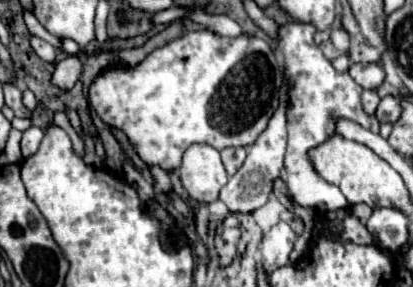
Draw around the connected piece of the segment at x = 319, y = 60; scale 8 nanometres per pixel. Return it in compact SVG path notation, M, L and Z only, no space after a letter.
M289 22L277 32L277 48L283 54L283 76L285 82L289 84L287 96L287 132L289 132L289 142L287 142L287 154L285 154L285 170L287 170L287 188L291 198L299 206L309 206L315 208L317 212L329 212L329 210L339 210L349 206L345 196L341 194L339 188L333 184L327 184L311 166L307 158L307 150L323 144L329 136L335 134L335 120L337 118L349 118L363 128L371 132L379 132L379 122L365 114L361 108L361 92L359 84L345 72L337 74L333 64L323 56L319 46L313 42L315 36L315 26L311 24L301 24L301 22Z

